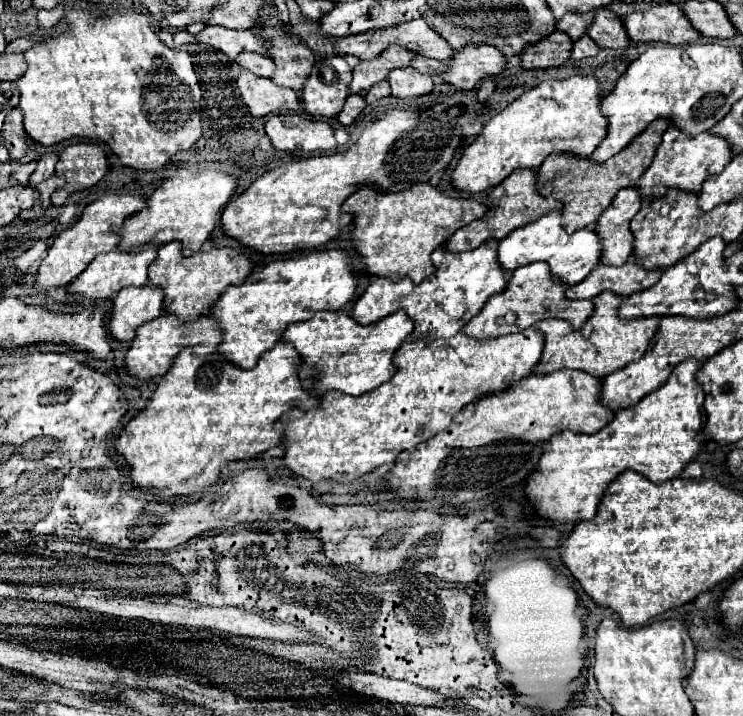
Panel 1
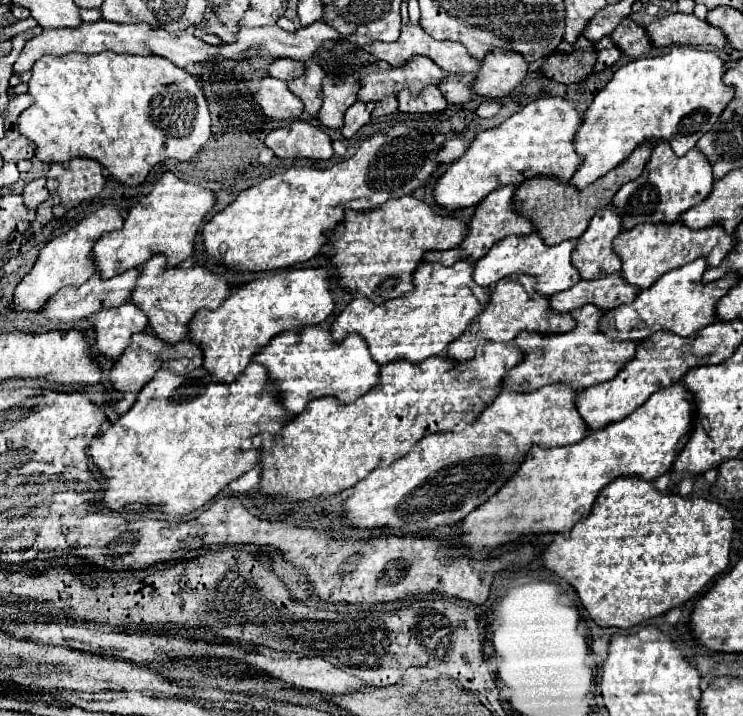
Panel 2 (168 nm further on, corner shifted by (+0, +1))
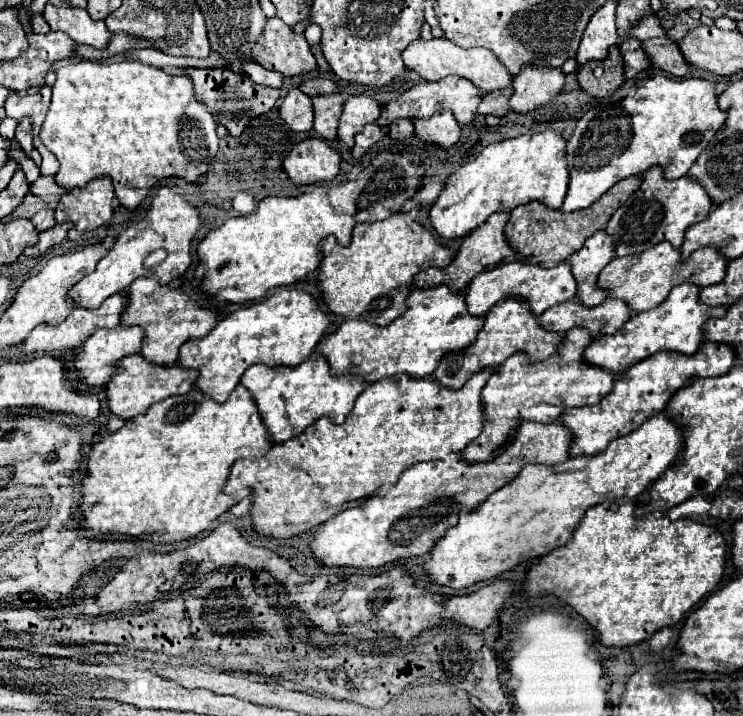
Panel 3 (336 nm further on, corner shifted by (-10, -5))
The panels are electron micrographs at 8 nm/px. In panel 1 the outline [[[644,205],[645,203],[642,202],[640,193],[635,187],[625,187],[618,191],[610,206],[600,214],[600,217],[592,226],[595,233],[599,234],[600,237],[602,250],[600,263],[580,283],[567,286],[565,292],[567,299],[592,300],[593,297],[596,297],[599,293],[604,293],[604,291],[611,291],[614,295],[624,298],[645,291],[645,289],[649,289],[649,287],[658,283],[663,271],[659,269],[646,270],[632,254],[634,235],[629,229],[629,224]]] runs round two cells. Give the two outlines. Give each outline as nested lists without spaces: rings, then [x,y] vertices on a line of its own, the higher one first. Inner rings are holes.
[[[625,187],[593,224],[593,230],[600,237],[602,265],[624,265],[633,256],[634,235],[629,224],[644,205],[635,187]]]
[[[635,256],[619,266],[599,263],[580,283],[567,286],[565,296],[570,300],[592,300],[599,293],[611,291],[619,297],[629,297],[656,285],[662,272],[646,270]]]

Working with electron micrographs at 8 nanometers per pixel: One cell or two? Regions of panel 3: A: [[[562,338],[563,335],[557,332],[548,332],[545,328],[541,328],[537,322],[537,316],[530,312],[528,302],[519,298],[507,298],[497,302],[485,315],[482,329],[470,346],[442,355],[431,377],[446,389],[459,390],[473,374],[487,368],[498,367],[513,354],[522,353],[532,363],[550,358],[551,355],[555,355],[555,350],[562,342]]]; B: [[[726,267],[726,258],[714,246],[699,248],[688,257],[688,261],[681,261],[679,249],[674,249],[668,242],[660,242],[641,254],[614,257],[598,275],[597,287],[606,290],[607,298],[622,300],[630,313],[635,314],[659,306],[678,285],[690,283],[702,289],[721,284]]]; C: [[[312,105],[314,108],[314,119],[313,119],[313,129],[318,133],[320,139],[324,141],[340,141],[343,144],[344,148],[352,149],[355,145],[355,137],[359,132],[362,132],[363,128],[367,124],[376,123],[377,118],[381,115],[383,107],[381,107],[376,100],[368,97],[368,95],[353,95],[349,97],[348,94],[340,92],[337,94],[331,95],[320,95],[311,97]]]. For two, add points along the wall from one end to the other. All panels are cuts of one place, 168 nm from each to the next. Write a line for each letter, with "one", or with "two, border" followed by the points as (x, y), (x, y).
A: one
B: one
C: two, border (349, 97), (343, 104), (338, 120), (336, 131), (338, 140)

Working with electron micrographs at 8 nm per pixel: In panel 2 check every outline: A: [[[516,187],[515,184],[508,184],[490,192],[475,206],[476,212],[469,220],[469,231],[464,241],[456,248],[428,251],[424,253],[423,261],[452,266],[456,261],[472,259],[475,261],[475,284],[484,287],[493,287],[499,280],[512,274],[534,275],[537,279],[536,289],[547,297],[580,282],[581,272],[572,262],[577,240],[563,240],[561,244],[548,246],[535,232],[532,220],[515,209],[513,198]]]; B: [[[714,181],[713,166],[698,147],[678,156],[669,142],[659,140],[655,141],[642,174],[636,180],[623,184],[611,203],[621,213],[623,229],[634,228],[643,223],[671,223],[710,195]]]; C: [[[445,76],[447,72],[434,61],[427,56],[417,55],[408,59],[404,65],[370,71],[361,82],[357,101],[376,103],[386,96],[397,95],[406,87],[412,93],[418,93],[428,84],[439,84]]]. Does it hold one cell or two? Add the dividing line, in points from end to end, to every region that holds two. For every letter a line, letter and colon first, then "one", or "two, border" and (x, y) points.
A: two, border (534, 231), (523, 235), (505, 235), (475, 261)
B: one
C: one

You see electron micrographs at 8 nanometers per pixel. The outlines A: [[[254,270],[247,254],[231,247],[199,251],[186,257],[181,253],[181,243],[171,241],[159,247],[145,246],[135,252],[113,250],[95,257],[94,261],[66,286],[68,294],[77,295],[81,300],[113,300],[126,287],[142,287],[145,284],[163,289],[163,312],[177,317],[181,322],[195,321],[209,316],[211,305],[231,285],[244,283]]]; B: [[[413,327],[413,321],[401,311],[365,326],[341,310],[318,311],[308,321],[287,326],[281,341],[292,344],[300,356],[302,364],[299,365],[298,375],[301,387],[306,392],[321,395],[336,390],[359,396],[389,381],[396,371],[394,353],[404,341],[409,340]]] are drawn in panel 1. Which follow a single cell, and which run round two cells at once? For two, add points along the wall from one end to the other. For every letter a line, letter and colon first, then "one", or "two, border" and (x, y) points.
A: two, border (158, 247), (155, 258), (148, 268), (147, 283)
B: one

